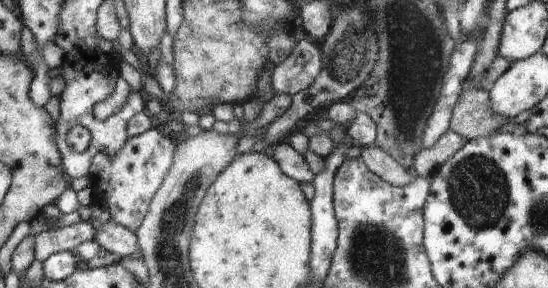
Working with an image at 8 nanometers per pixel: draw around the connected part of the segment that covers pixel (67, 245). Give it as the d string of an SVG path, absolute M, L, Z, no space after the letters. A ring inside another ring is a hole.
M85 220L73 226L43 231L36 235L36 238L37 259L45 262L59 252L73 251L76 253L85 242L97 240L97 230L89 220Z

